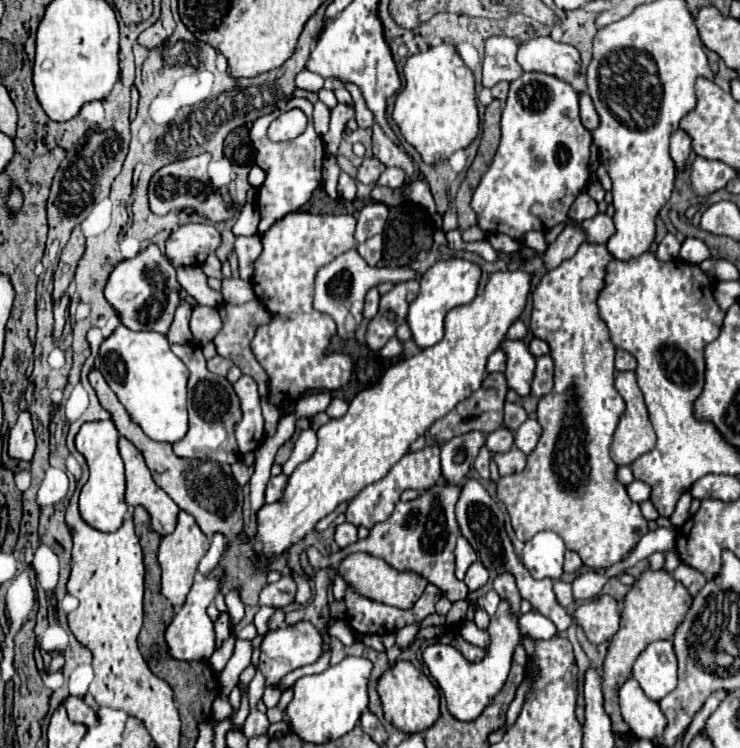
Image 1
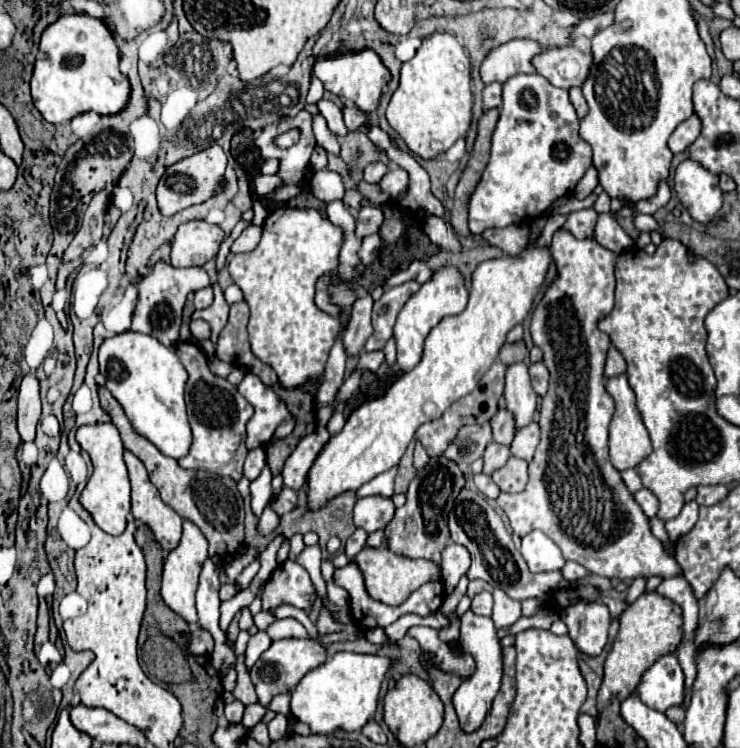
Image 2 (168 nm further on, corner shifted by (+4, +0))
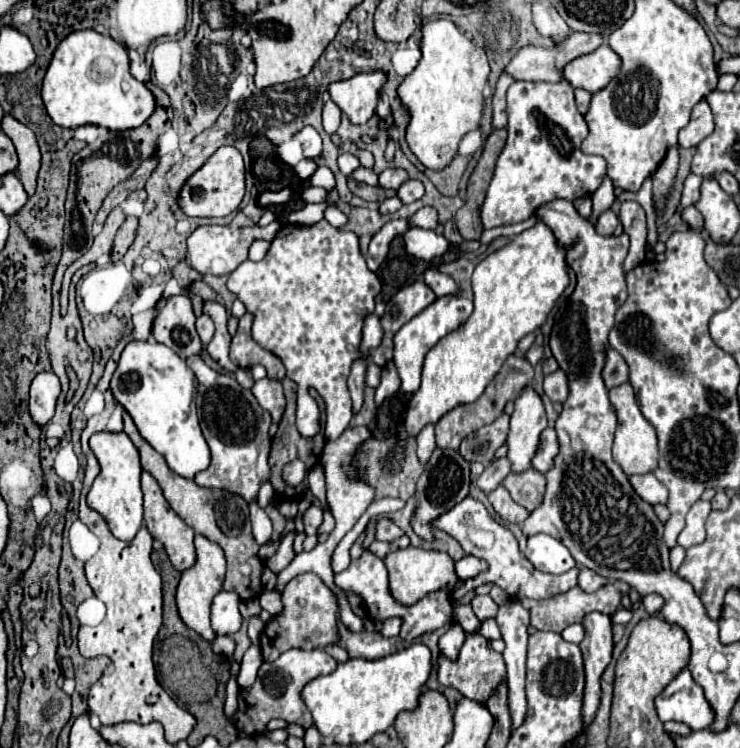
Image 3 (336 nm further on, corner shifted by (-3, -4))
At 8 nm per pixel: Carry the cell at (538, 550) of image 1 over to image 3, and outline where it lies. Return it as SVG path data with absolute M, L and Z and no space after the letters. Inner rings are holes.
M547 534L529 536L525 556L537 570L549 574L563 574L575 566L571 552L559 540Z

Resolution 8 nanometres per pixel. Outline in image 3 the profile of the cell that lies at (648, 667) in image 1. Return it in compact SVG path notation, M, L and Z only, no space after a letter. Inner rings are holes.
M687 668L681 670L677 678L655 698L655 708L661 722L683 722L693 732L709 728L715 720L713 708Z

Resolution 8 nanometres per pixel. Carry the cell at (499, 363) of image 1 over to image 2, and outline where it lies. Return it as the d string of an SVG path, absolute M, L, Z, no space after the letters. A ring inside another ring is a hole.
M522 340L520 342L514 342L514 344L504 344L502 350L500 350L500 354L498 354L498 360L508 366L508 364L514 364L514 362L524 360L526 352L528 350L526 350L526 346L524 346Z

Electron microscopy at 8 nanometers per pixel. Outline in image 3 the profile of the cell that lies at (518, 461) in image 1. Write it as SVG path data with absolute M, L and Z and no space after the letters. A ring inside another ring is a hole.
M527 470L525 474L509 474L503 482L503 486L509 490L511 498L521 504L523 508L527 508L529 512L535 510L537 506L541 506L543 502L543 494L545 494L545 486L547 480L543 474L537 474L537 470Z

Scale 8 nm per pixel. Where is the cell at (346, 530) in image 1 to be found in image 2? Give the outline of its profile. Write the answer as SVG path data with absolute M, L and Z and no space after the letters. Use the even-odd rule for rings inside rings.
M356 528L354 534L346 540L346 556L348 556L348 560L352 560L352 558L364 548L364 544L366 544L366 536L368 536L366 530Z

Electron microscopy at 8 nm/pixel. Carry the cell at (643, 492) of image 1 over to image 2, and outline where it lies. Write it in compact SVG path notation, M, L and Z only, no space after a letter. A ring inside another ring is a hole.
M642 488L642 490L638 490L638 492L634 494L634 498L636 498L636 502L640 504L640 508L644 510L644 514L646 514L648 518L656 516L656 512L658 512L658 498L656 498L650 490Z

